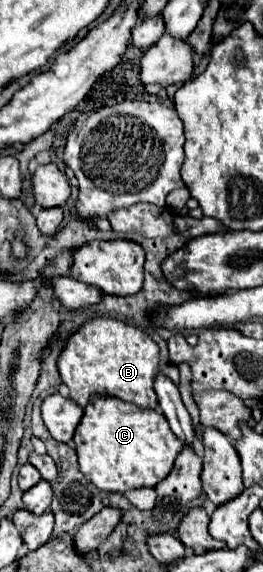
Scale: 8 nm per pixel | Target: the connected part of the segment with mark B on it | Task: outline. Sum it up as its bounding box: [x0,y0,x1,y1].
[57,318,161,410]

